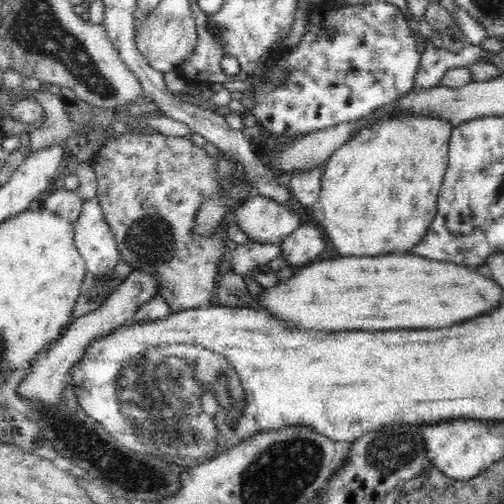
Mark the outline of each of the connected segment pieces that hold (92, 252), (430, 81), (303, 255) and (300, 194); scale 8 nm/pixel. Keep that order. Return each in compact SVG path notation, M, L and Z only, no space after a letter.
M97 196L83 204L73 229L77 249L85 260L87 270L97 278L112 274L120 261L120 251Z
M428 42L425 52L421 54L421 63L415 76L416 89L423 90L438 86L446 71L484 62L483 58L493 53L485 51L479 44L469 42L460 52L450 52L442 47L434 47Z
M308 219L304 220L292 234L281 244L281 256L290 267L302 267L318 260L326 248L326 236L313 226Z
M316 166L310 170L298 170L292 172L290 178L291 195L302 204L302 206L313 206L318 200L321 191L321 178L325 166Z

